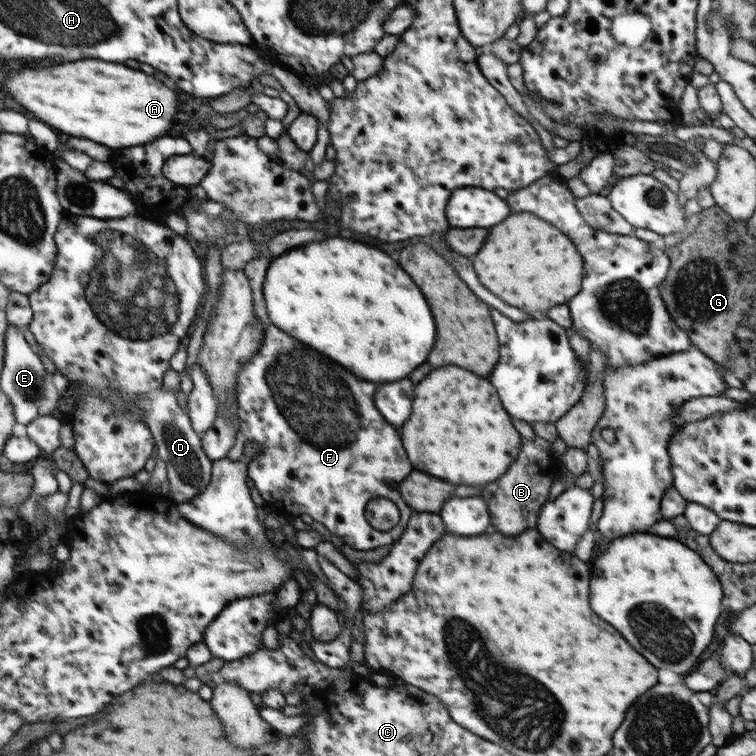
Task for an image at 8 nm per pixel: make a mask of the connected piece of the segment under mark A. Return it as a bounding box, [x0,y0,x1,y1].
[4,60,180,148]

